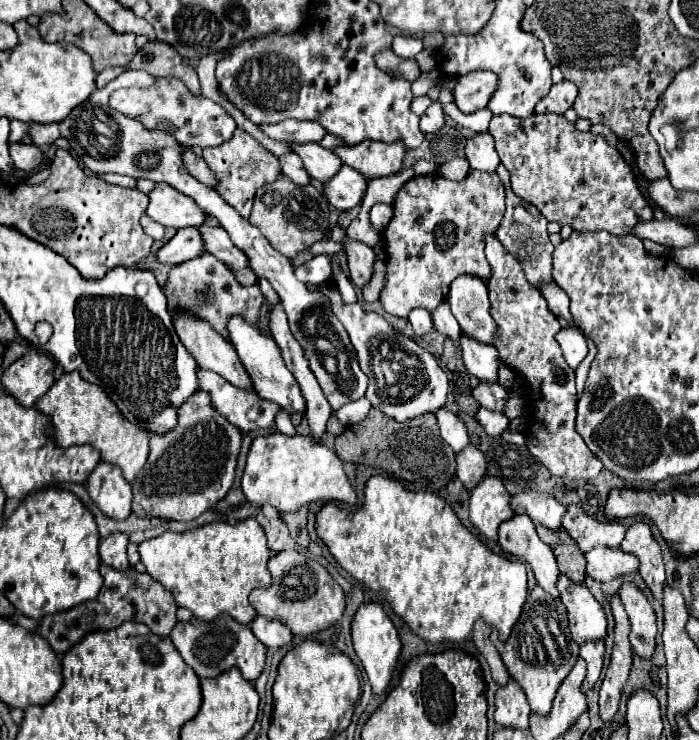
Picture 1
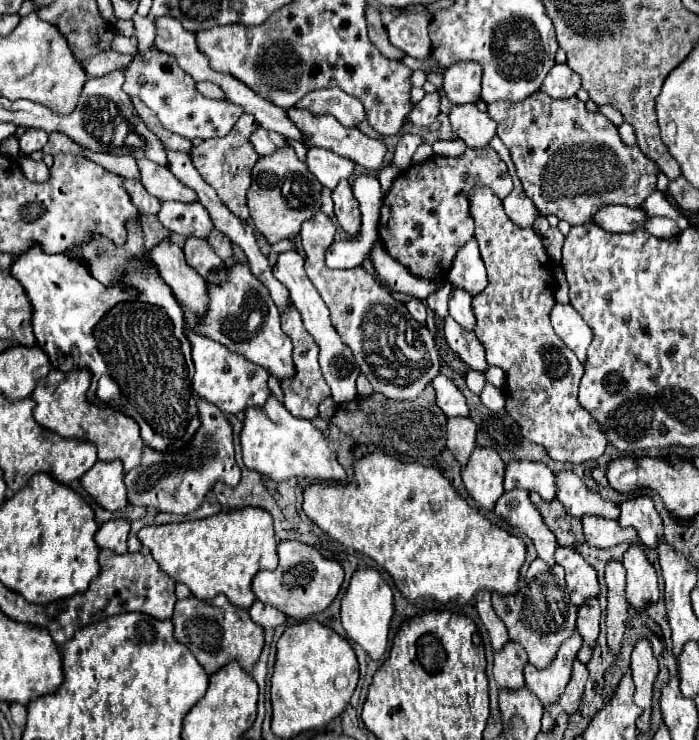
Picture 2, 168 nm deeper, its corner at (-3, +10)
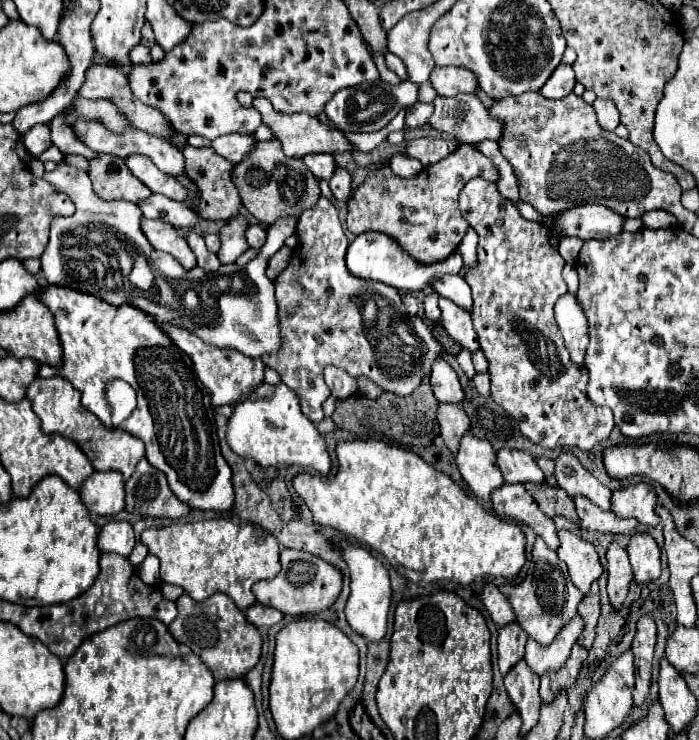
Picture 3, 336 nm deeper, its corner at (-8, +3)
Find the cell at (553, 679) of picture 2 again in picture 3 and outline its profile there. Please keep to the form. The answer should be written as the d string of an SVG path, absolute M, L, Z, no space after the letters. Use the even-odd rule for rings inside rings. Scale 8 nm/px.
M576 613L556 635L556 639L548 645L548 647L540 647L532 637L528 637L526 641L526 663L532 667L532 671L536 675L546 673L548 669L560 669L564 665L564 661L570 655L572 643L578 641L580 633L584 629L584 623L580 619L580 615Z

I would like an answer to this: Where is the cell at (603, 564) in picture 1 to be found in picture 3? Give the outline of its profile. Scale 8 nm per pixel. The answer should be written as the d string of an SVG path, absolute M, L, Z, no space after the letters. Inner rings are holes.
M576 497L574 505L576 505L576 515L580 519L582 529L588 529L588 531L632 533L634 527L638 525L636 519L620 519L616 513L602 511L590 499L584 499L584 497Z

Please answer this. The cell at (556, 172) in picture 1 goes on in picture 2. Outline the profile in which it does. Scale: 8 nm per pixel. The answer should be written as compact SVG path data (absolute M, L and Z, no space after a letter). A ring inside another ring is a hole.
M535 92L521 102L489 104L487 114L497 122L497 136L511 152L525 194L533 200L543 216L555 214L559 220L565 220L571 226L587 224L593 222L595 212L605 206L623 204L629 208L639 208L657 190L657 166L637 146L627 146L619 136L619 128L603 114L589 112L579 98L553 100L543 92Z

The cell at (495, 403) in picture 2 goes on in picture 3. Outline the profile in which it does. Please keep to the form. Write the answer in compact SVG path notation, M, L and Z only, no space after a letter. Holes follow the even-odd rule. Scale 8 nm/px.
M476 373L472 377L472 381L482 395L490 395L490 375L488 373Z

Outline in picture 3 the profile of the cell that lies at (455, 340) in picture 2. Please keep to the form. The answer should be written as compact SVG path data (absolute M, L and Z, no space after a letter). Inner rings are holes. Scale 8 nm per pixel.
M440 297L438 307L440 307L440 311L442 311L440 323L442 323L442 327L446 329L446 333L448 333L454 341L458 341L464 349L468 349L468 351L474 353L474 351L480 347L480 343L478 343L478 335L476 335L476 331L474 331L474 327L472 327L470 313L464 311L462 307L456 307L456 303L452 303L452 301L446 299L446 297Z

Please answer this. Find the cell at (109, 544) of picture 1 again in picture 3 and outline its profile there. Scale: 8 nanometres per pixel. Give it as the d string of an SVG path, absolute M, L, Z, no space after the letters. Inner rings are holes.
M128 521L106 523L98 535L98 549L102 553L118 553L128 557L136 545L134 529Z

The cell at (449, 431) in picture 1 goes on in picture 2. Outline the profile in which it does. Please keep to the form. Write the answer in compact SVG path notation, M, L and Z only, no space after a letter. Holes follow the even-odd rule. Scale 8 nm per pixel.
M439 374L433 380L433 388L437 394L437 406L445 412L445 416L449 418L469 418L469 408L465 404L463 394L459 392L459 388L443 374Z

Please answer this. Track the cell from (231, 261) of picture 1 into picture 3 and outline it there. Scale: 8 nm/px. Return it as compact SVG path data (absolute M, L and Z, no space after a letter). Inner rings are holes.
M152 193L148 199L144 199L144 203L138 203L138 207L144 217L164 219L176 229L192 229L198 221L196 213L186 203L172 201L160 193Z

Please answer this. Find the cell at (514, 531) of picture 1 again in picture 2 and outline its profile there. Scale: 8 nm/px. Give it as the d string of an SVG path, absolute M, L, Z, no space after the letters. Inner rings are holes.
M511 490L505 492L497 504L495 504L495 516L499 520L503 520L507 526L523 532L525 536L531 538L531 542L535 544L537 556L547 562L549 566L555 564L553 560L553 552L557 548L557 540L553 536L553 532L545 526L539 510L531 504L529 494L523 490Z

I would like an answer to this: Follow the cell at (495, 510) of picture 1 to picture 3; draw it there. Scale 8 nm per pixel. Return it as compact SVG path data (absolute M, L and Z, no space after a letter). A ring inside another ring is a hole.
M466 433L460 441L456 465L472 493L484 501L490 501L490 493L504 483L496 467L496 453L486 439Z

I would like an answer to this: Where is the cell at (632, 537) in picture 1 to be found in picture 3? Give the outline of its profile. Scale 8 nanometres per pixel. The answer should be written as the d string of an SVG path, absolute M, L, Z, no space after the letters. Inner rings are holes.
M636 483L612 493L612 511L620 517L636 517L640 523L656 525L656 493L650 483Z

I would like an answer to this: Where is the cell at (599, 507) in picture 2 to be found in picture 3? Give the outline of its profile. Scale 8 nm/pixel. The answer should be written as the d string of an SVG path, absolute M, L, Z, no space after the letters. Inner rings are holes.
M560 451L560 455L554 459L554 465L556 465L554 475L556 475L558 487L562 487L570 497L582 495L594 501L600 509L606 509L606 511L612 509L612 503L610 503L612 491L606 485L602 485L590 471L586 471L572 451Z

